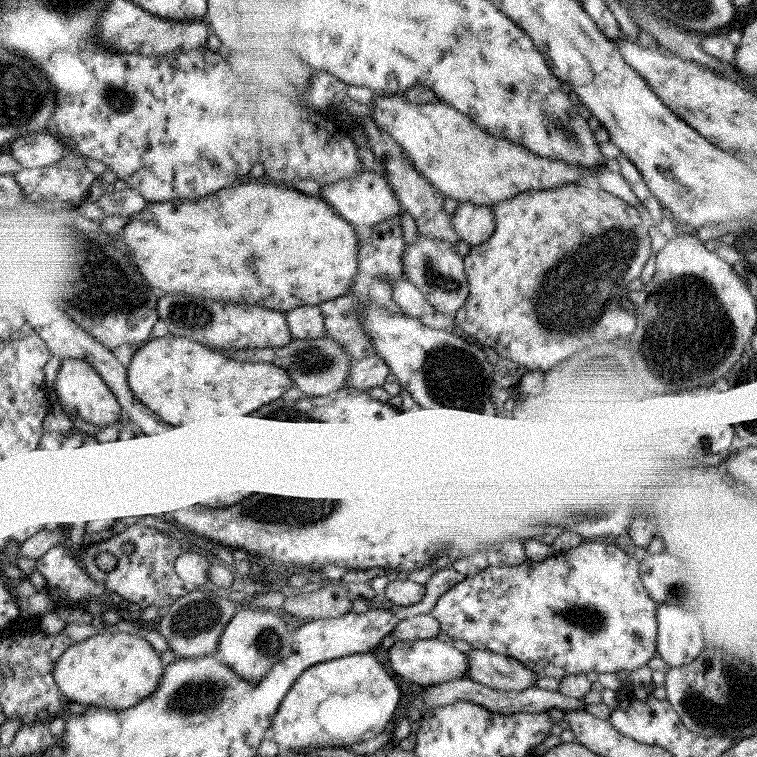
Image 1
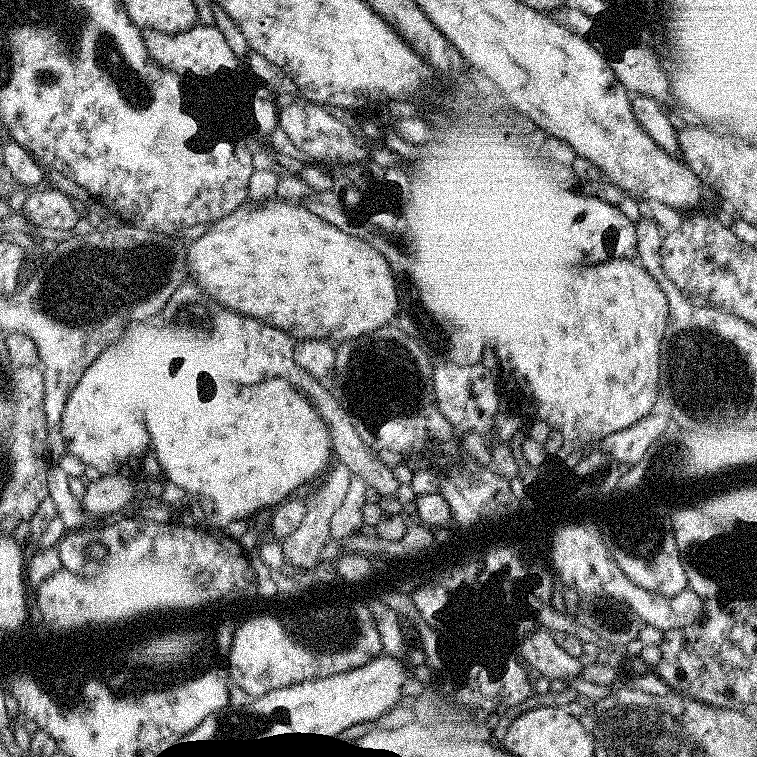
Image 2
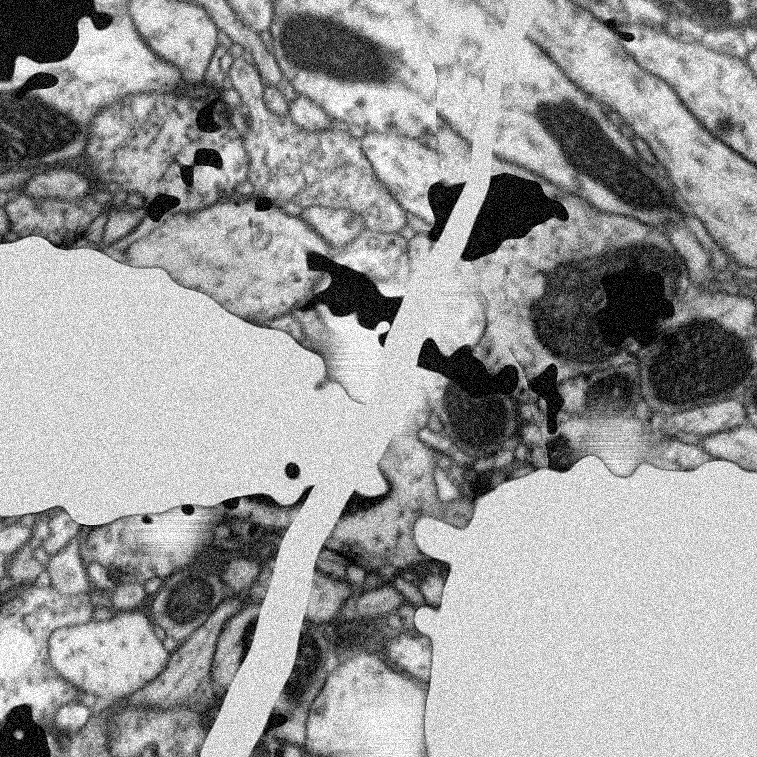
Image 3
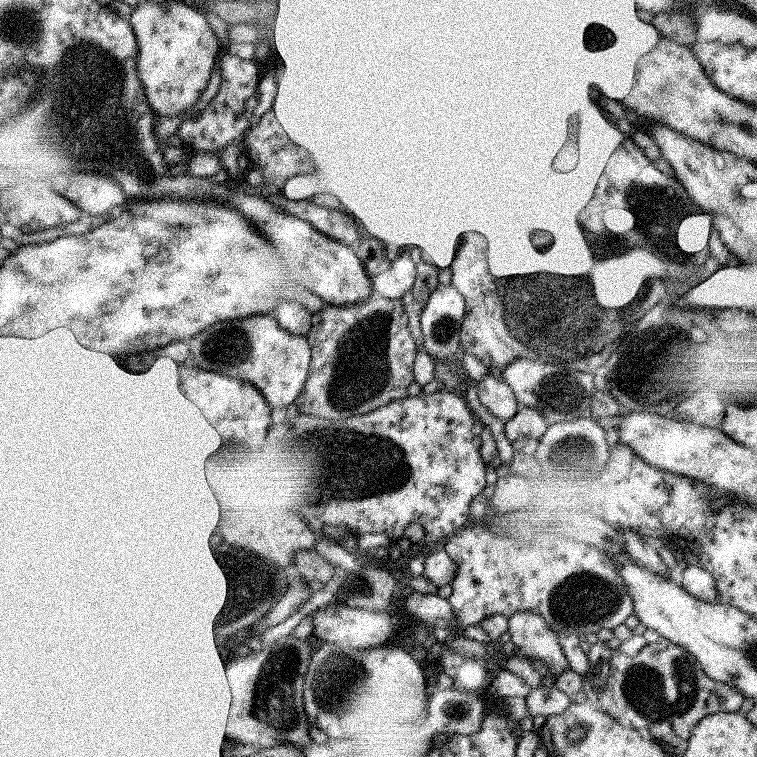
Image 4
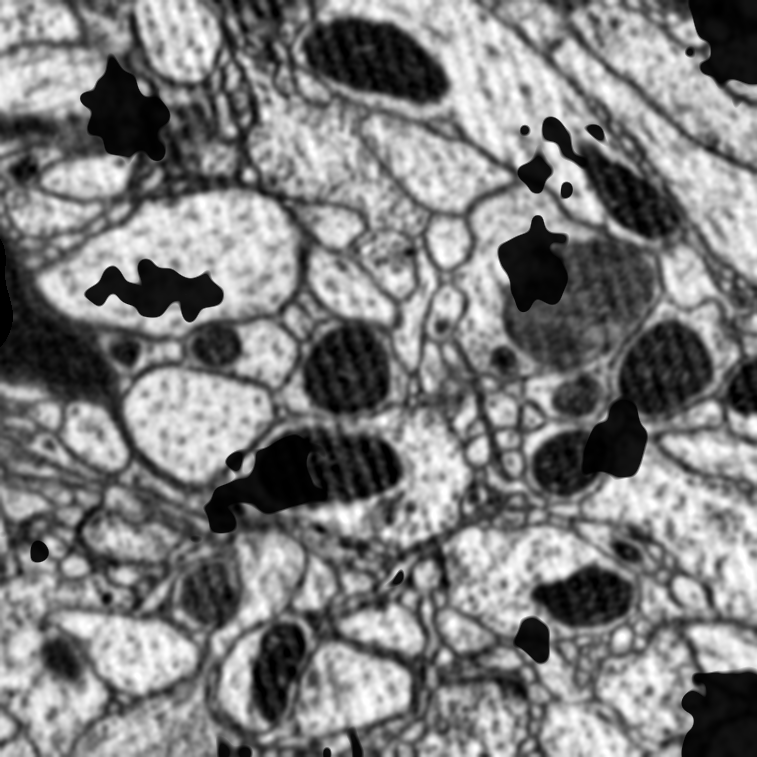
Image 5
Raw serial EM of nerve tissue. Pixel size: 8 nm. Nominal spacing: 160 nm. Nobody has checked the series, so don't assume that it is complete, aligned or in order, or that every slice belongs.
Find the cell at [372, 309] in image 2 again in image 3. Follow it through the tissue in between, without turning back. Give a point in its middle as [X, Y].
[240, 260]

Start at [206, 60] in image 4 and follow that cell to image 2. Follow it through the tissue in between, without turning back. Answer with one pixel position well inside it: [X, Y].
[155, 0]

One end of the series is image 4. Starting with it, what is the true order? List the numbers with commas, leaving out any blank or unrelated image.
4, 5, 3, 1, 2

